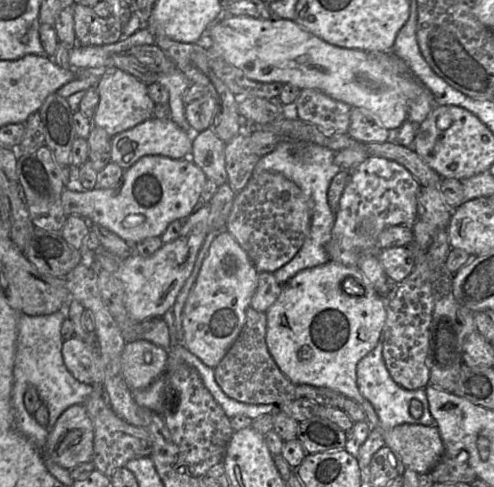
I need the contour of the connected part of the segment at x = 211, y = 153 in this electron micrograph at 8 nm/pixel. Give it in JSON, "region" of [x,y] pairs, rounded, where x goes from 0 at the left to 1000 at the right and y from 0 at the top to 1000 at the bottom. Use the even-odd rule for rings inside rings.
{"region":[[[427,263],[393,273],[389,331],[441,382],[462,374],[455,296]]]}

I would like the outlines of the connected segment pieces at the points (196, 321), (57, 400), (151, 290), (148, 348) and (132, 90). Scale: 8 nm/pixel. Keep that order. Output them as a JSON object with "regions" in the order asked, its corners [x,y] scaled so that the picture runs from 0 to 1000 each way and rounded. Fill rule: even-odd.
{"regions":[[[[453,470],[429,495],[399,573],[381,604],[368,645],[372,686],[366,706],[417,752],[433,758],[488,684],[498,659],[498,637],[508,624],[520,585],[522,556],[480,493]]],[[[132,637],[81,649],[36,643],[36,688],[22,830],[32,879],[83,926],[91,918],[99,885],[107,881],[113,864],[134,840],[152,830],[168,830],[192,797],[200,797],[200,803],[211,807],[209,793],[186,793],[160,784],[136,758],[126,731],[130,700],[121,682],[123,667],[134,653]],[[59,793],[73,797],[83,828],[97,838],[99,867],[93,877],[81,873],[51,838],[49,809]]],[[[415,421],[370,454],[358,491],[330,499],[328,507],[302,528],[275,517],[241,534],[237,563],[253,591],[253,630],[261,649],[287,661],[300,653],[326,653],[350,630],[354,616],[389,561],[401,517],[425,476],[425,425]]],[[[298,698],[257,702],[245,731],[245,760],[263,801],[283,803],[336,764],[340,723]]],[[[225,136],[196,170],[202,207],[186,242],[188,257],[209,263],[225,281],[312,240],[314,211],[300,191],[300,175],[273,156]]]]}

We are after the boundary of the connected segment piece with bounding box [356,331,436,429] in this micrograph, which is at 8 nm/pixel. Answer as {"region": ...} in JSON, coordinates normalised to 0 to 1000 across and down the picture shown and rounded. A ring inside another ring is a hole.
{"region":[[[775,680],[759,715],[723,745],[721,776],[729,807],[753,830],[775,879],[789,881],[816,869],[850,873],[883,871],[870,846],[862,797],[824,801],[800,784],[789,770],[775,733]],[[834,819],[844,819],[854,828],[856,850],[850,858],[838,858],[828,846],[830,823]]]}

